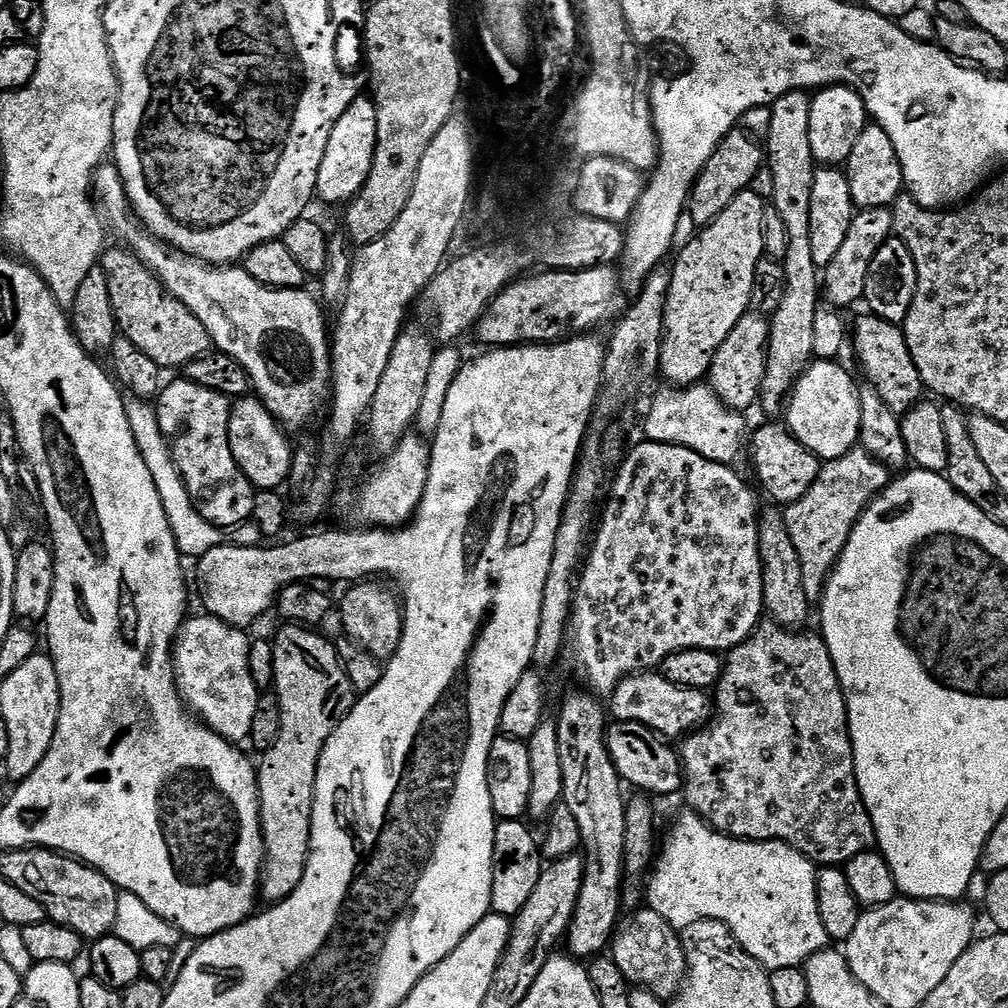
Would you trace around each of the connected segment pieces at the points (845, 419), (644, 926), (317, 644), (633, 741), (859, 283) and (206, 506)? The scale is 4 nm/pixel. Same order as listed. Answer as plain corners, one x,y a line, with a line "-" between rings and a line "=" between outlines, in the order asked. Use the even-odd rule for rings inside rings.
816,360
809,364
786,405
786,423
792,436
824,462
842,458
857,447
860,438
860,388
842,365
831,360
=
647,906
633,911
628,921
617,927
610,941
610,955
618,962
618,970
626,974
629,984
637,989
654,994
660,1000
671,1001
685,987
688,963
684,957
681,937
677,929
=
288,622
283,625
285,628
277,634
276,638
271,641
273,648
273,674
275,676
274,694
280,700
282,706
282,730
278,734
278,742
274,742
271,750
263,753
262,759
259,761
258,771
256,774
256,785
260,791
260,825
262,826
262,834
264,835
264,869
260,872
260,891
259,895
268,899
268,902
279,902
289,896
290,893
298,886
298,882
302,882
302,874
304,867
308,861
308,854
312,847
312,799
314,798
314,790
316,789
316,767
320,761
320,756
324,752
326,742
330,738
330,734
334,734
337,728
345,718
352,712
352,707
356,705
358,693
352,687
352,679
348,677
345,665
342,663
342,656
336,653
336,648
324,636
319,636
319,631
313,630
307,626
301,626
295,622
=
621,720
619,722
612,722
606,728
606,746
610,758
614,762
616,772
620,776
621,781
625,785
633,784
633,789
639,790
641,793
647,794
653,798
659,796
672,796
681,791
682,788
682,765
675,747
667,748
665,741
654,730
650,730
641,724
634,722
626,722
=
861,208
850,222
850,231
846,234
846,242
842,250
838,250
834,262
822,272
822,296
831,307
837,310
848,310
851,304
860,304
866,290
866,270
868,263
878,254
882,242
893,239
892,209
=
177,378
173,384
165,383
161,387
154,407
162,434
170,438
172,460
190,494
192,507
216,528
231,530
249,523
258,492
230,450
228,423
232,404
229,397
218,390

